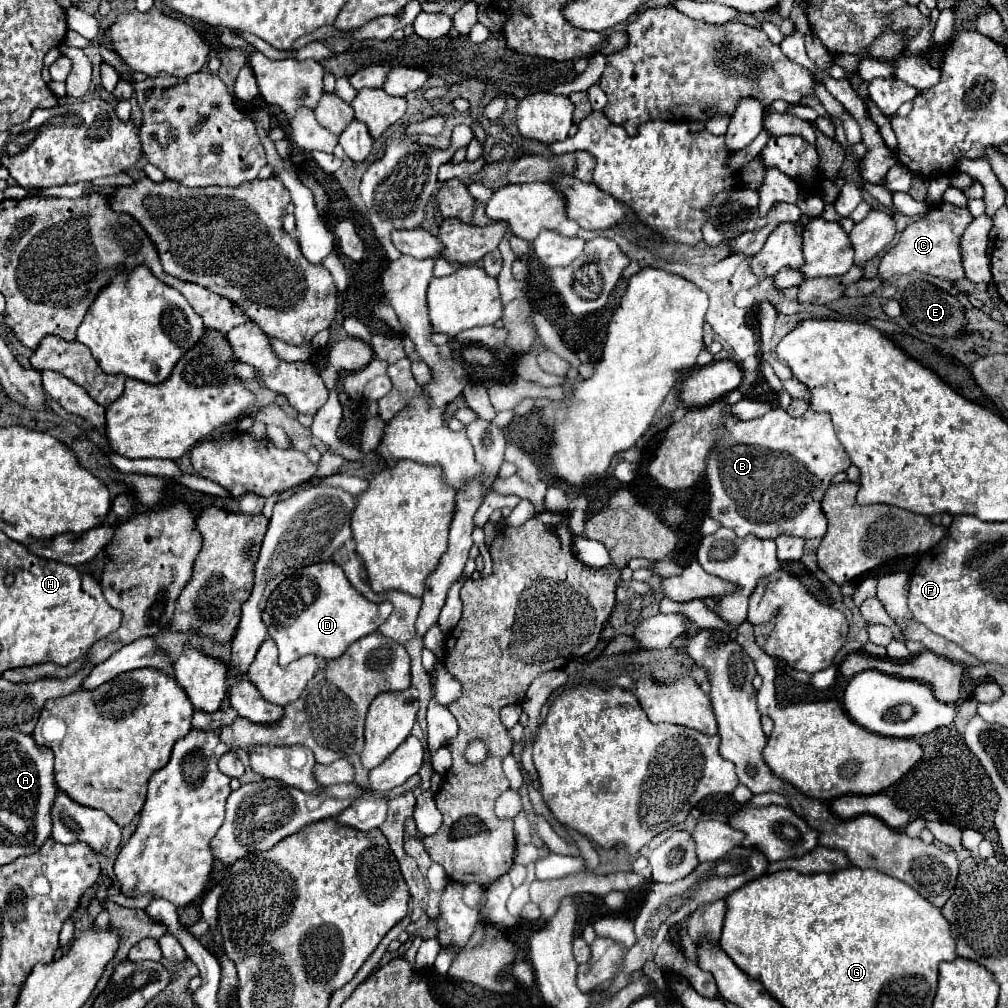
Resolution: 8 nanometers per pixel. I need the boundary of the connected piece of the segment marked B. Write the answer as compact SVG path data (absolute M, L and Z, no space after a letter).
M775 408L755 420L727 418L723 422L725 432L715 440L707 456L705 478L709 482L709 508L707 516L721 526L731 528L737 536L753 534L757 538L777 538L781 534L799 538L817 538L827 532L827 518L821 510L821 498L837 472L845 472L851 460L837 440L833 422L827 412L807 410L803 416L793 418L785 410Z

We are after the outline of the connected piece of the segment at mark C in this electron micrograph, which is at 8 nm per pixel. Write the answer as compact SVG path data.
M937 204L933 206L921 220L909 224L903 232L899 242L883 256L879 266L879 278L885 282L891 278L891 274L907 274L911 270L931 274L943 280L957 280L963 278L963 266L959 256L959 240L965 232L965 226L973 216L967 208L957 208L951 204Z

